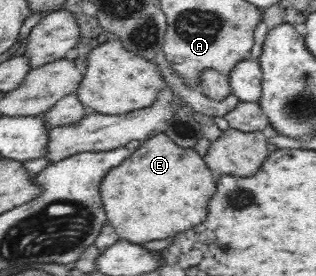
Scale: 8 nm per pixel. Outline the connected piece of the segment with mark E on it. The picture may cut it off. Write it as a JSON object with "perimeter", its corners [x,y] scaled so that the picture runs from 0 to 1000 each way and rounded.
{"perimeter":[[[503,475],[389,591],[339,623],[316,703],[342,808],[380,866],[459,884],[642,808],[642,793],[655,793],[655,736],[680,699],[680,656],[646,569],[614,536],[566,533]]]}

